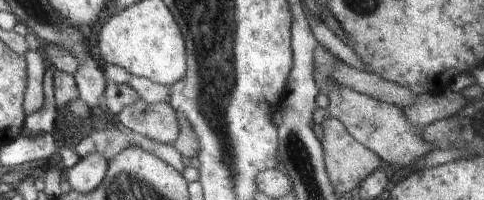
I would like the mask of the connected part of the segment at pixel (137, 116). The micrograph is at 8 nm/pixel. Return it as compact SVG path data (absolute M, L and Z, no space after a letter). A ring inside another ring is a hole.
M142 99L124 107L119 114L124 127L154 139L159 143L172 145L179 135L178 117L168 101L146 103Z

